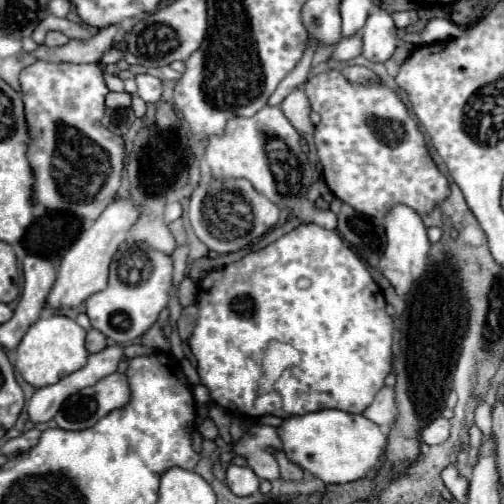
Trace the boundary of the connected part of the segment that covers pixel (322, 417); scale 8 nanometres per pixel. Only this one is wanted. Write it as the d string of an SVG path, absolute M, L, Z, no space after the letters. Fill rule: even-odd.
M323 409L305 415L291 415L277 427L283 453L289 461L319 477L325 483L349 483L365 477L387 445L387 435L365 415L353 415L339 409Z

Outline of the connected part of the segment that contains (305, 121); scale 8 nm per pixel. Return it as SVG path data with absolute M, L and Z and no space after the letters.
M295 89L283 103L281 103L281 111L285 113L285 117L291 121L293 127L297 127L297 131L301 135L305 133L313 133L313 123L309 119L311 113L311 105L307 95L301 89Z

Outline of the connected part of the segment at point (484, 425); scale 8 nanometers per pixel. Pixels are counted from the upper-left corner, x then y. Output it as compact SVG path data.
M487 403L477 405L477 409L475 409L475 425L481 429L483 439L489 439L489 433L491 433L491 409L489 409Z

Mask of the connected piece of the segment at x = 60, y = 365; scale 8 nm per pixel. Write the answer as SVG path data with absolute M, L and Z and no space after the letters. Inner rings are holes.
M45 315L39 321L35 321L23 335L19 347L17 347L17 371L21 377L31 383L33 387L45 387L57 383L61 377L81 369L87 361L85 351L85 335L87 331L79 327L73 319L65 315Z

